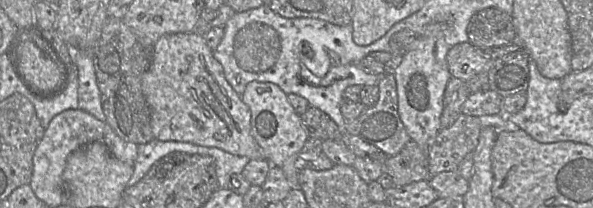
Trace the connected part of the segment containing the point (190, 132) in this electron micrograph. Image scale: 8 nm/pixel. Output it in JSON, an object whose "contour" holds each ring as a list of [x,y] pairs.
{"contour":[[[189,32],[158,38],[151,63],[142,76],[141,89],[150,109],[154,139],[215,147],[233,155],[264,159],[251,133],[250,108],[225,79],[204,35]]]}

